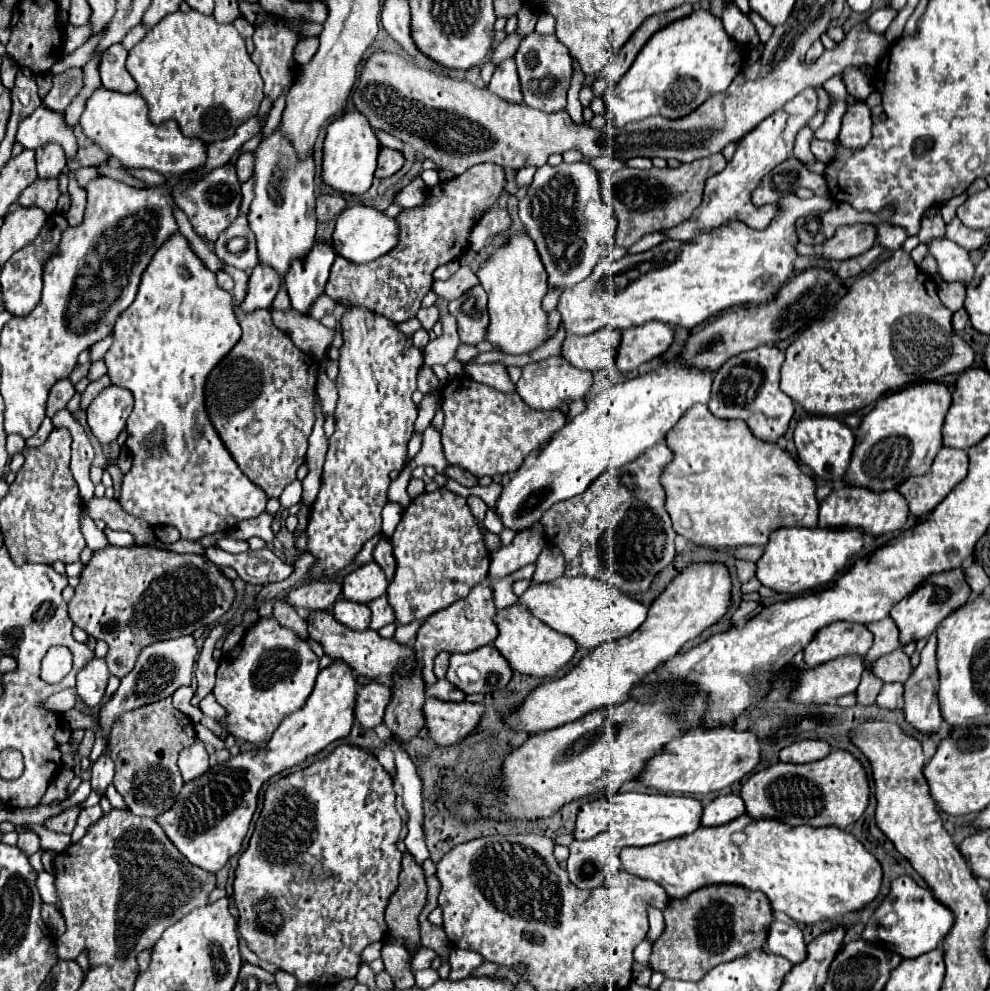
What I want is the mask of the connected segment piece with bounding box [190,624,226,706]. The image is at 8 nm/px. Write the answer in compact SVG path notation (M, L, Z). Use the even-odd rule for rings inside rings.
M222 624L222 626L216 626L216 628L210 632L208 640L204 642L204 648L202 648L202 652L200 652L198 666L196 666L196 682L198 682L198 686L196 686L196 692L194 692L192 700L190 700L192 706L198 706L198 704L202 702L202 698L204 698L206 694L210 694L212 688L214 688L218 662L212 658L212 650L214 650L216 640L218 640L220 636L224 636L224 632L226 632L226 626L224 626L224 624Z

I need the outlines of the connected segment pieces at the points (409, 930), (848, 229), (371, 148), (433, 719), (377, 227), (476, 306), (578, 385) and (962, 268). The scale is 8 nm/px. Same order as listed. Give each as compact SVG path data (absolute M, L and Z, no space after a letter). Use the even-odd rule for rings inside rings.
M404 854L400 886L386 908L386 926L392 936L406 938L406 944L420 944L418 914L426 904L426 878L410 854Z
M870 224L842 226L838 232L822 244L824 260L846 260L864 254L876 242L876 232Z
M358 110L342 114L328 126L328 134L324 140L324 158L322 158L322 180L338 192L364 194L372 186L380 148L382 144L376 138L376 132L366 116L362 116Z
M426 698L422 706L428 736L438 746L450 746L468 736L476 728L482 712L484 704L442 702L438 698Z
M356 204L350 206L346 210L342 210L342 214L336 220L336 228L332 234L332 244L338 256L354 262L354 264L366 264L370 260L376 260L380 256L384 256L386 252L394 250L398 244L398 222L390 216L386 216L384 212L372 208L372 206L364 206L364 204Z
M482 286L470 288L466 294L450 302L450 314L458 320L458 334L464 344L480 344L486 340L488 328L488 310L486 310L486 292Z
M552 356L542 362L526 364L524 374L516 382L516 392L522 398L522 402L534 410L554 410L554 408L566 406L570 400L586 396L590 386L592 386L592 372L574 368L562 356Z
M948 238L932 240L928 244L928 250L938 260L940 274L946 282L962 282L964 286L970 284L970 280L974 278L974 264L968 256L968 250L960 248Z

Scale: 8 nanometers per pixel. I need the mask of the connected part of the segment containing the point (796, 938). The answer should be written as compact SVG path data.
M774 912L774 920L766 936L766 948L788 958L792 964L800 964L806 958L806 942L802 930L786 914Z

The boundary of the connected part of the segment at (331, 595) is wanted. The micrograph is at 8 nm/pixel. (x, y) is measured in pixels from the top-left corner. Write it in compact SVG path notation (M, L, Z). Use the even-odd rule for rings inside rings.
M314 580L302 586L296 586L288 594L288 604L294 608L306 610L330 610L342 592L338 580Z

